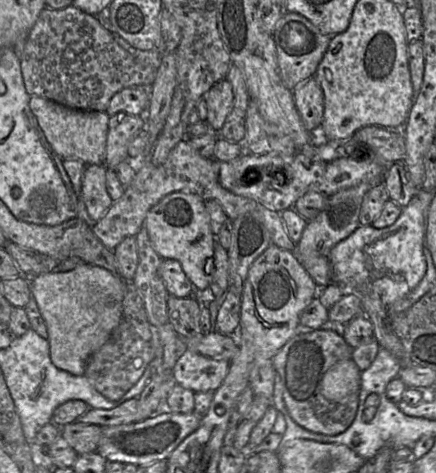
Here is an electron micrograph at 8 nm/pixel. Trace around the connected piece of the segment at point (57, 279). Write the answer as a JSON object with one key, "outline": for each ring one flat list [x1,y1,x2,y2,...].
{"outline":[[82,264,71,271,53,271,27,278,31,282,31,296,47,327,53,365,72,375,83,376,91,355,107,342,120,323,126,281,91,264]]}

